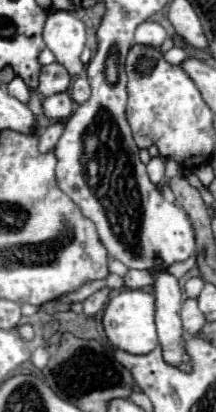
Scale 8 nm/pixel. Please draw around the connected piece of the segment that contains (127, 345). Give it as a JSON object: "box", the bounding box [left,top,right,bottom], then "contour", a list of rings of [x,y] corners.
{"box":[104,289,158,355],"contour":[[[122,289],[116,293],[104,309],[104,331],[116,349],[132,355],[146,355],[158,345],[154,327],[154,295],[142,289]]]}

